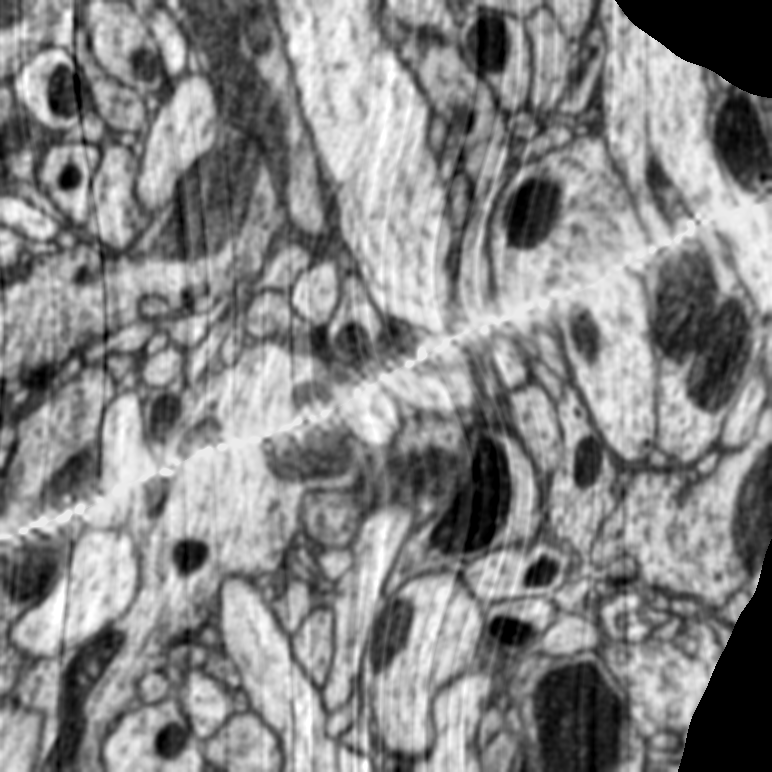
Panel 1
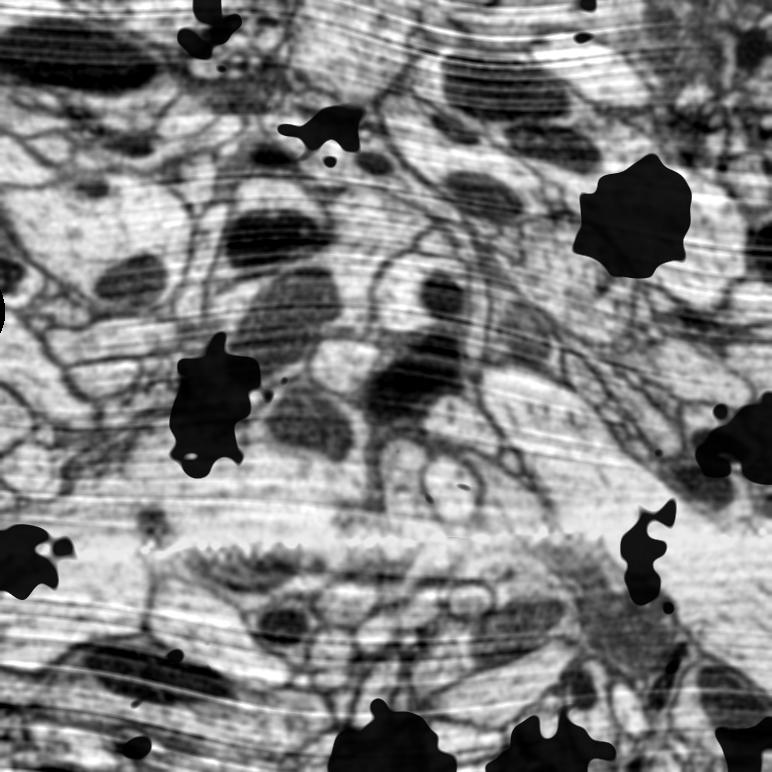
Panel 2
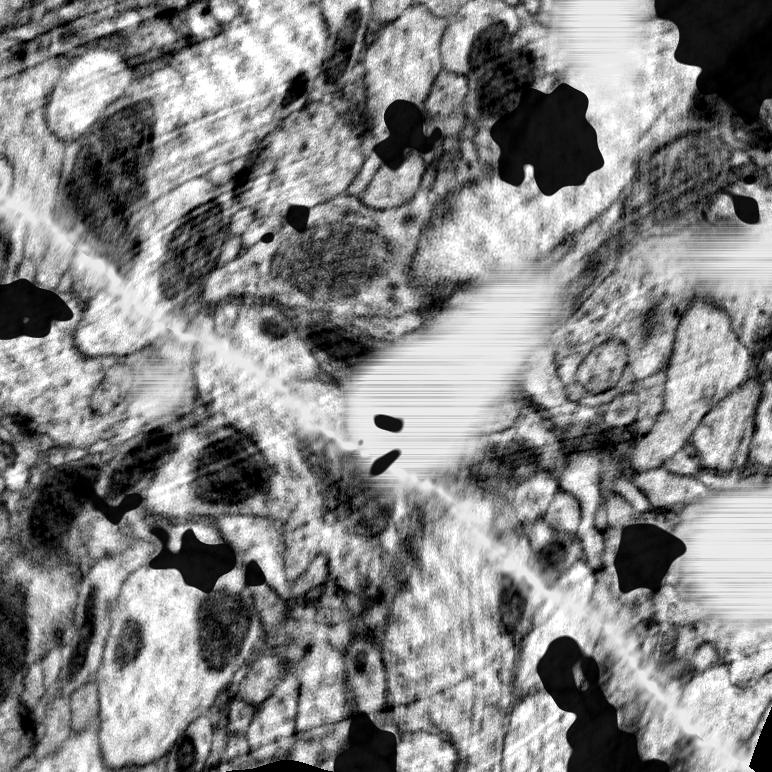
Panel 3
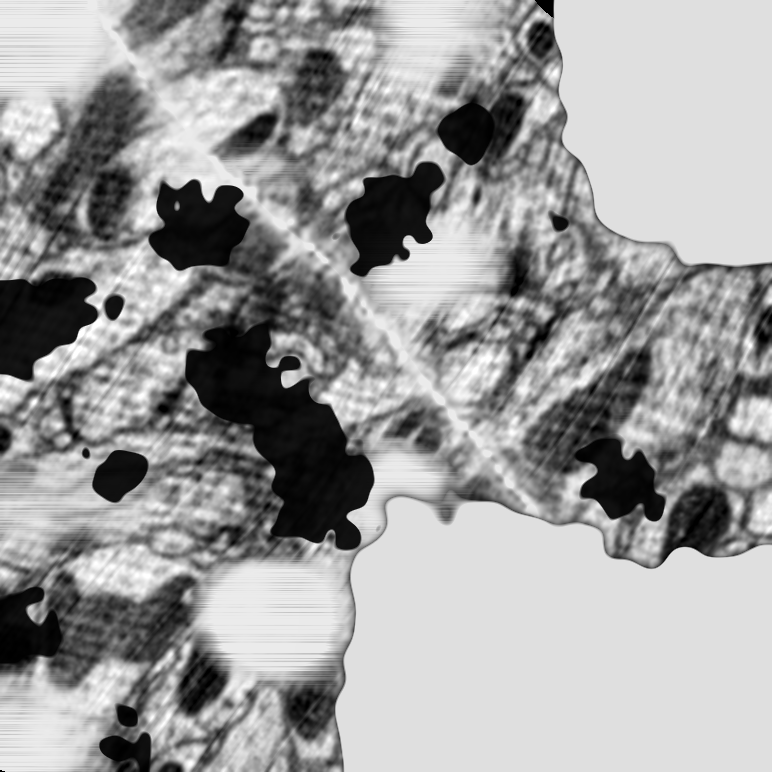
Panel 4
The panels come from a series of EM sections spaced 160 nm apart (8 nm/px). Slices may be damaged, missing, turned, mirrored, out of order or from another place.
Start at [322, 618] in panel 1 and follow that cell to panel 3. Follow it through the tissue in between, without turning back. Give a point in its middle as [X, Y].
[322, 701]

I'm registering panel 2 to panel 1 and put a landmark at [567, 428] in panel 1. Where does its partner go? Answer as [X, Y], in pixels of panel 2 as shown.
[403, 190]

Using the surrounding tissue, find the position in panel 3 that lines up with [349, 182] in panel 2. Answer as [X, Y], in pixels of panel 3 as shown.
[189, 382]

